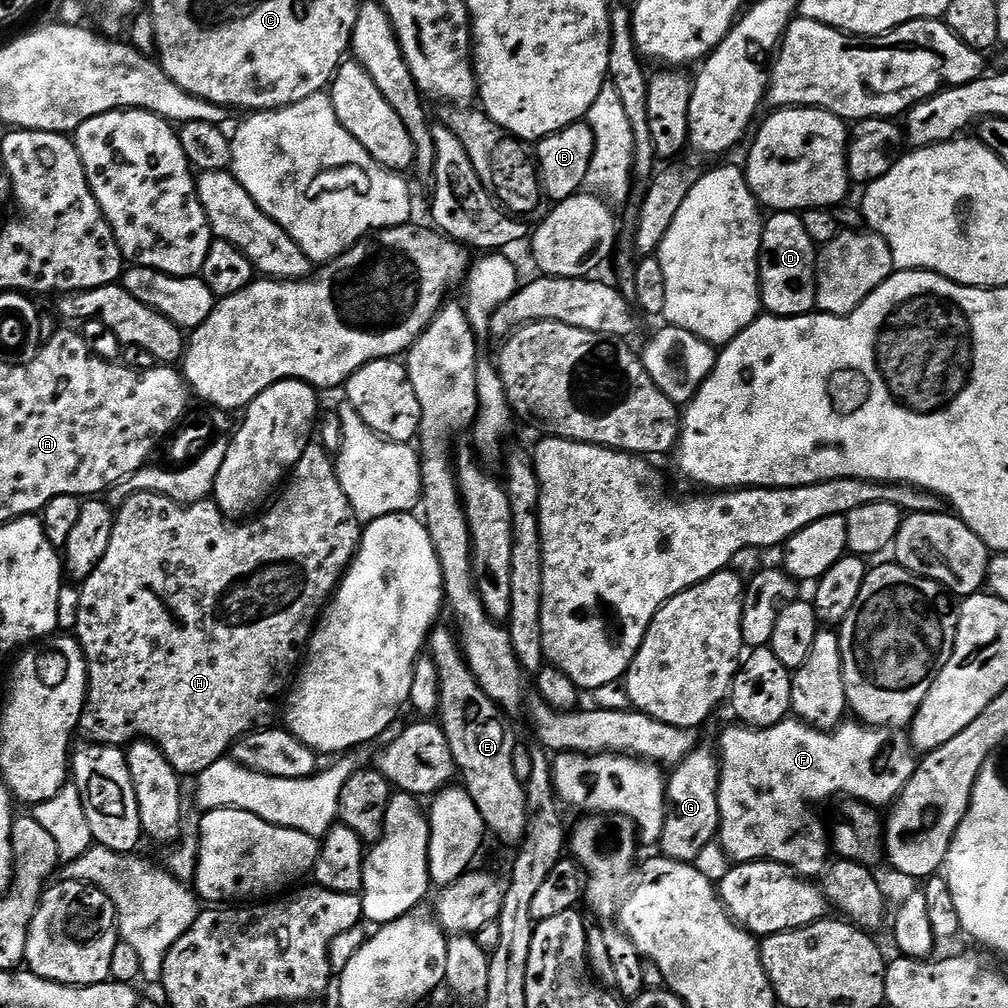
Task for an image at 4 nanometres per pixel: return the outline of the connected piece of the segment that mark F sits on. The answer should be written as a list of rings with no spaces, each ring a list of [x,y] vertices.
[[[789,718],[780,724],[775,724],[769,728],[753,728],[751,726],[735,726],[728,728],[720,736],[720,831],[718,833],[718,843],[728,856],[729,861],[743,862],[745,860],[773,860],[779,864],[784,864],[791,868],[797,876],[805,878],[820,878],[825,875],[829,867],[828,852],[830,856],[830,836],[826,831],[826,824],[819,820],[812,813],[812,804],[820,804],[823,800],[828,800],[831,796],[839,798],[851,798],[860,800],[863,804],[870,804],[873,808],[880,810],[885,806],[891,805],[897,796],[902,794],[906,782],[916,773],[918,763],[917,753],[912,747],[912,741],[907,731],[898,728],[872,728],[869,724],[859,722],[842,722],[838,727],[825,730],[814,728],[811,724],[804,723],[803,720]]]

